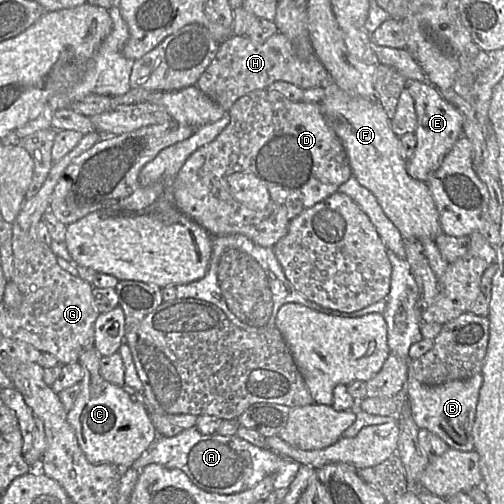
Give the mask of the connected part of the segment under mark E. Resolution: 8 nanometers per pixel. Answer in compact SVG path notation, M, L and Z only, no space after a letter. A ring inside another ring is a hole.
M408 81L407 91L415 104L417 128L414 134L417 145L413 156L406 161L406 170L413 179L427 182L456 141L463 136L464 119L460 110L448 102L438 88L427 81Z

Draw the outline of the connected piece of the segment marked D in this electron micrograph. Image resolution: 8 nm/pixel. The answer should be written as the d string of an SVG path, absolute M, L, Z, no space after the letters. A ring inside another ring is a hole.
M260 89L239 98L226 114L230 117L226 128L212 142L196 150L173 180L174 203L212 236L240 234L262 247L273 248L286 236L295 217L339 192L339 187L353 176L347 153L327 122L321 103L293 102L278 92ZM241 172L253 174L267 187L270 201L262 211L253 210L234 198L229 178Z

